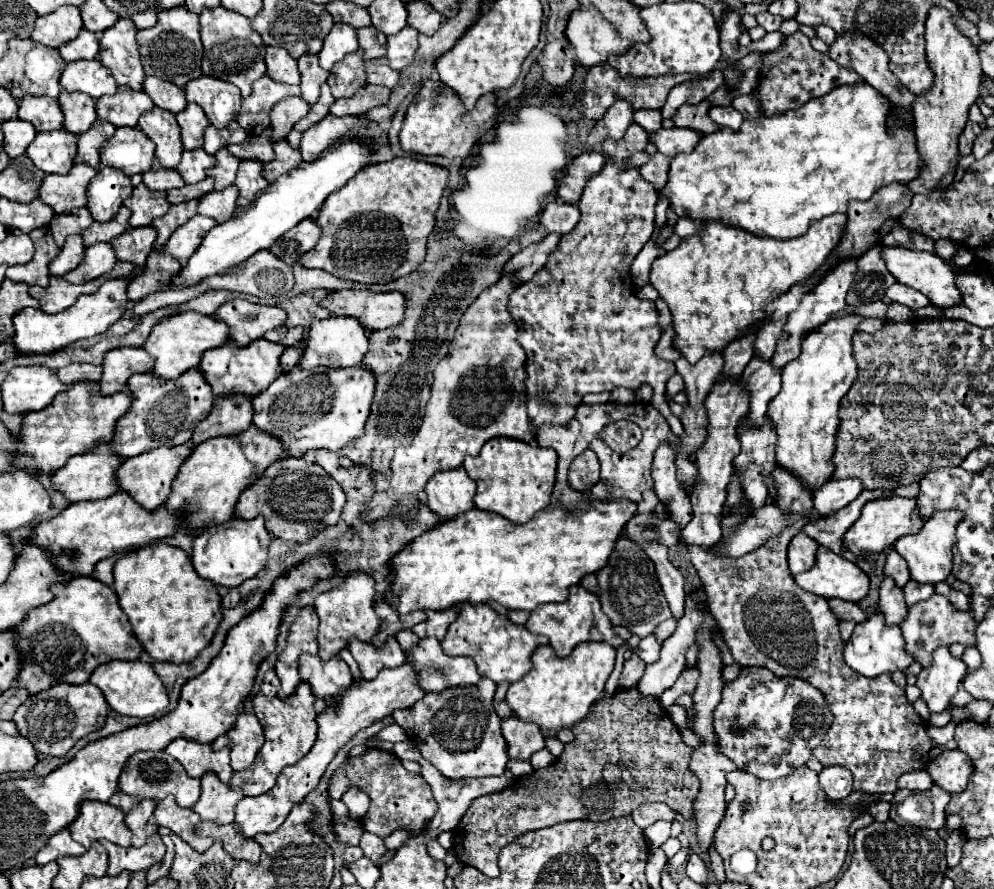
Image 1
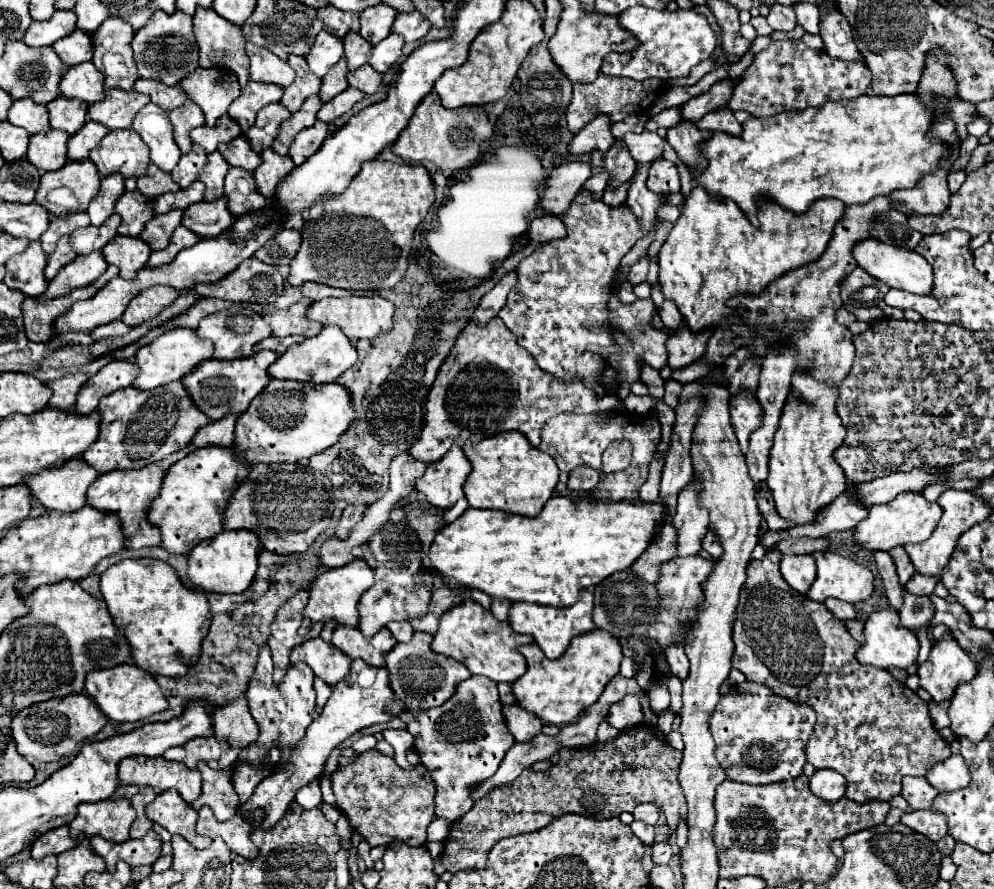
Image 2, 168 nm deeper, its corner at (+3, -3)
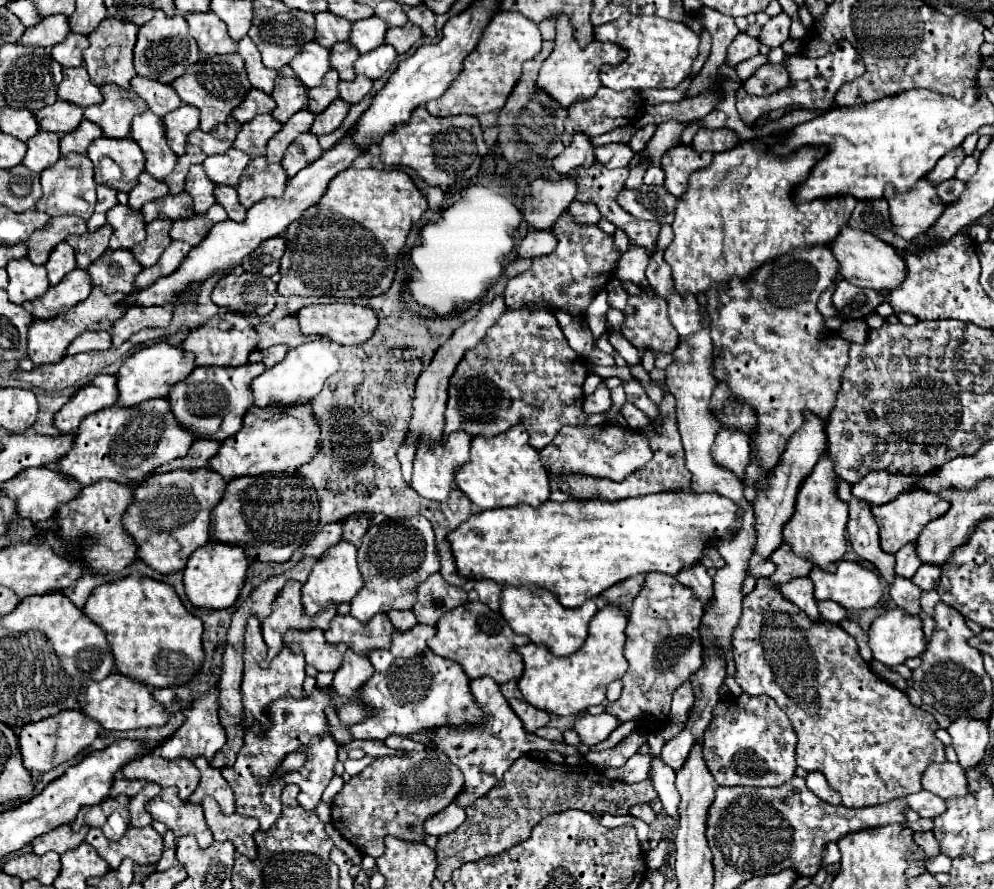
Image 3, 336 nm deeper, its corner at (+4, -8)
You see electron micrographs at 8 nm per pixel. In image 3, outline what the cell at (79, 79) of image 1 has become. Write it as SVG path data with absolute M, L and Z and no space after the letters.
M64 68L64 80L58 86L58 98L80 108L100 104L100 88L90 82L86 68Z

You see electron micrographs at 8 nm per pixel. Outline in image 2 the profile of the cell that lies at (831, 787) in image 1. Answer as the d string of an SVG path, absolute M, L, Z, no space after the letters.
M829 769L815 771L809 777L809 787L819 799L825 799L827 803L835 803L845 797L845 777Z

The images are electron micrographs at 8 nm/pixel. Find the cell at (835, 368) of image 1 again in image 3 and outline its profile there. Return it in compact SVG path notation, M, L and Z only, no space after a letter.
M828 454L820 458L814 472L804 480L796 500L796 512L792 520L784 526L784 542L792 548L800 558L808 558L814 566L834 572L834 564L842 560L846 552L846 522L848 522L848 506L836 496L836 474L834 464Z

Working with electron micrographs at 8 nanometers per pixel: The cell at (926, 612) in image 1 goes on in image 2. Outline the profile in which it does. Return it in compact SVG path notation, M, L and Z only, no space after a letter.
M905 593L905 603L899 609L899 617L901 617L901 625L907 627L909 631L919 631L923 627L929 625L929 621L935 615L935 605L929 597L925 595L911 595Z

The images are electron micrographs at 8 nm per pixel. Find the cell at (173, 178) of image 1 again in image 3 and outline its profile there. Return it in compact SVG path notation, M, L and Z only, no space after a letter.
M146 172L140 174L138 178L138 184L132 188L130 192L130 200L128 200L128 206L132 210L140 210L146 202L152 202L152 200L158 200L162 196L170 194L168 186L160 180L154 180L152 176L148 176Z

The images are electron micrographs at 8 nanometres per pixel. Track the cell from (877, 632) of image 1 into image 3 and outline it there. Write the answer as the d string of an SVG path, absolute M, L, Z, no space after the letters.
M900 608L876 618L868 636L874 660L886 666L904 664L906 658L920 656L926 648L922 620L918 616L908 616L908 612L900 612Z

